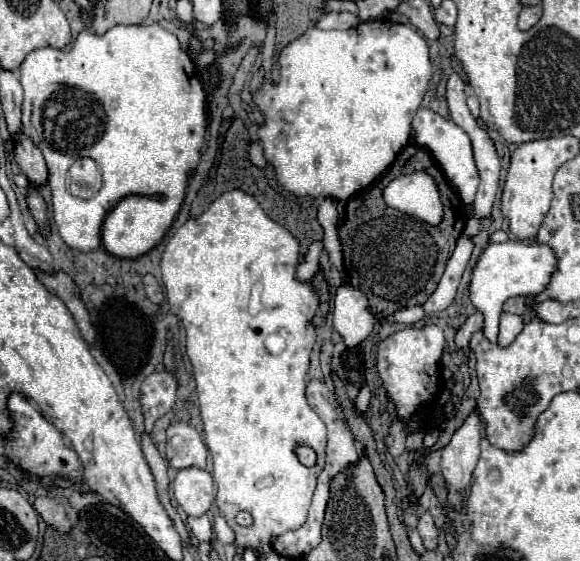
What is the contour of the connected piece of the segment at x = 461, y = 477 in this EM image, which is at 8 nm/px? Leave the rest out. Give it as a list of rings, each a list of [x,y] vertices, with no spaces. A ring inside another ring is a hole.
[[[475,411],[469,413],[465,423],[453,433],[449,445],[445,445],[441,457],[441,473],[449,487],[449,505],[459,509],[463,489],[471,481],[471,473],[479,457],[479,439],[481,439],[481,417]]]

